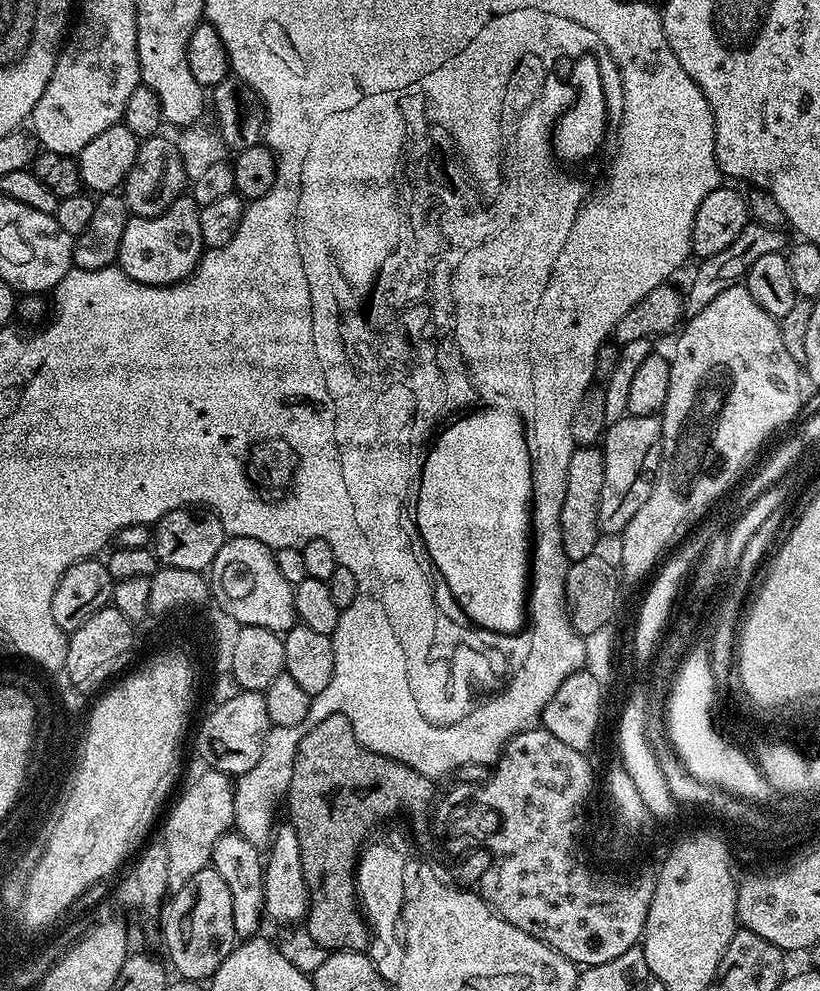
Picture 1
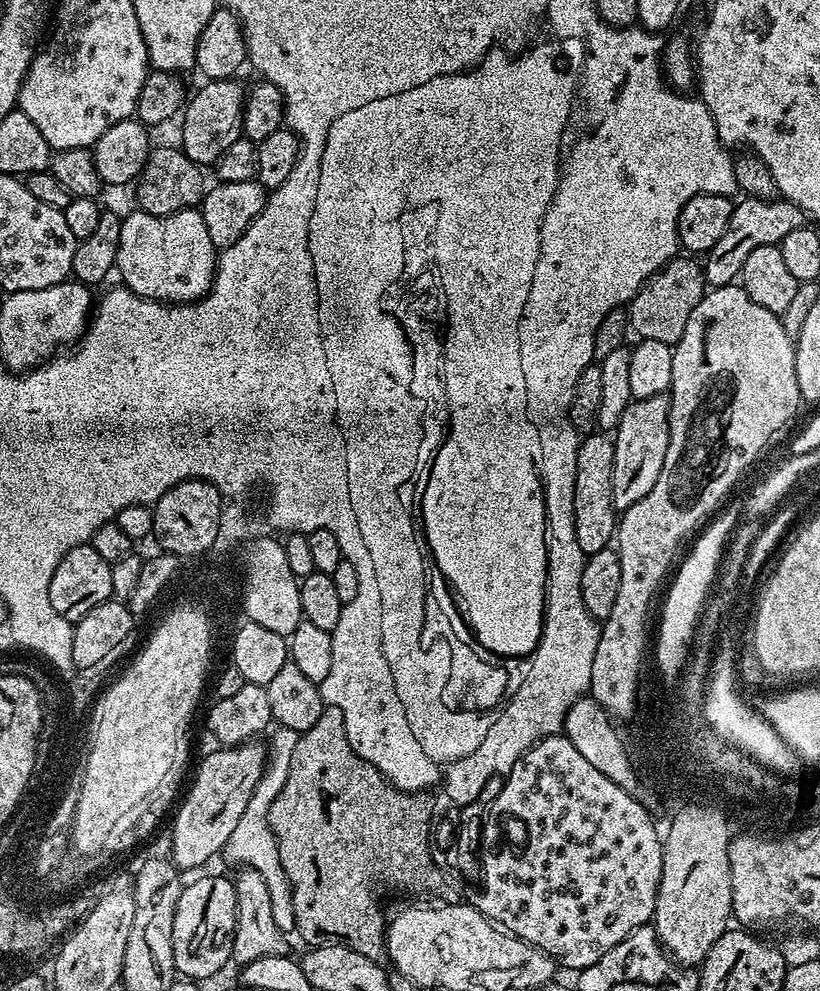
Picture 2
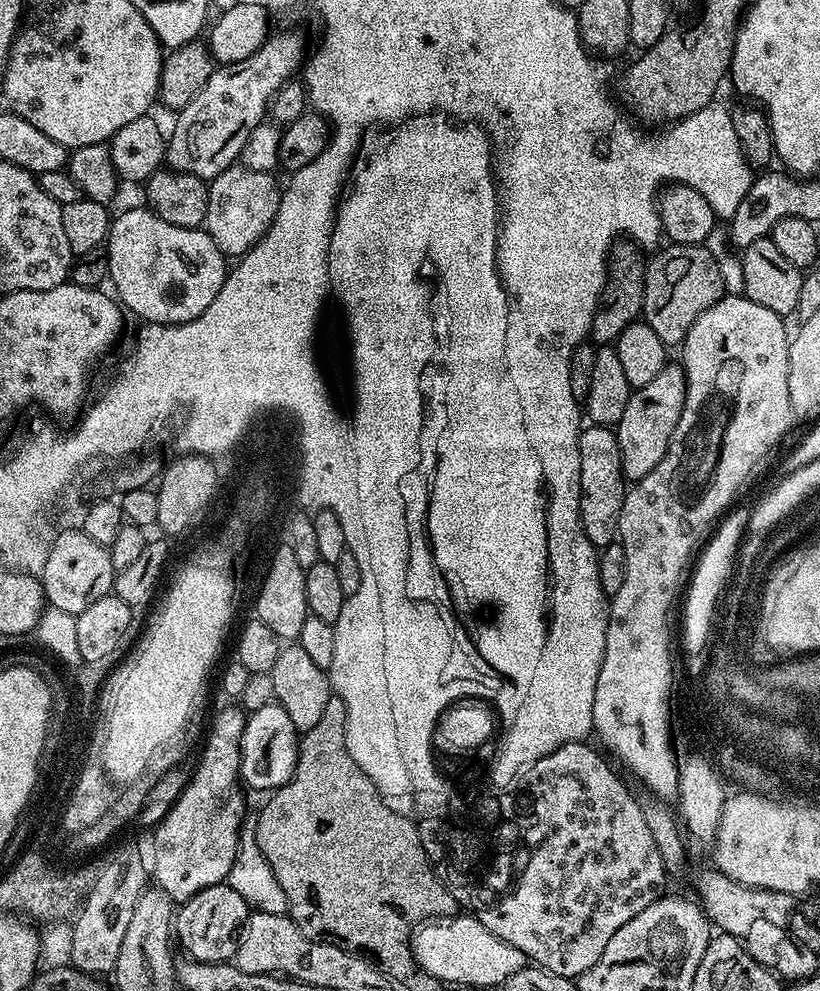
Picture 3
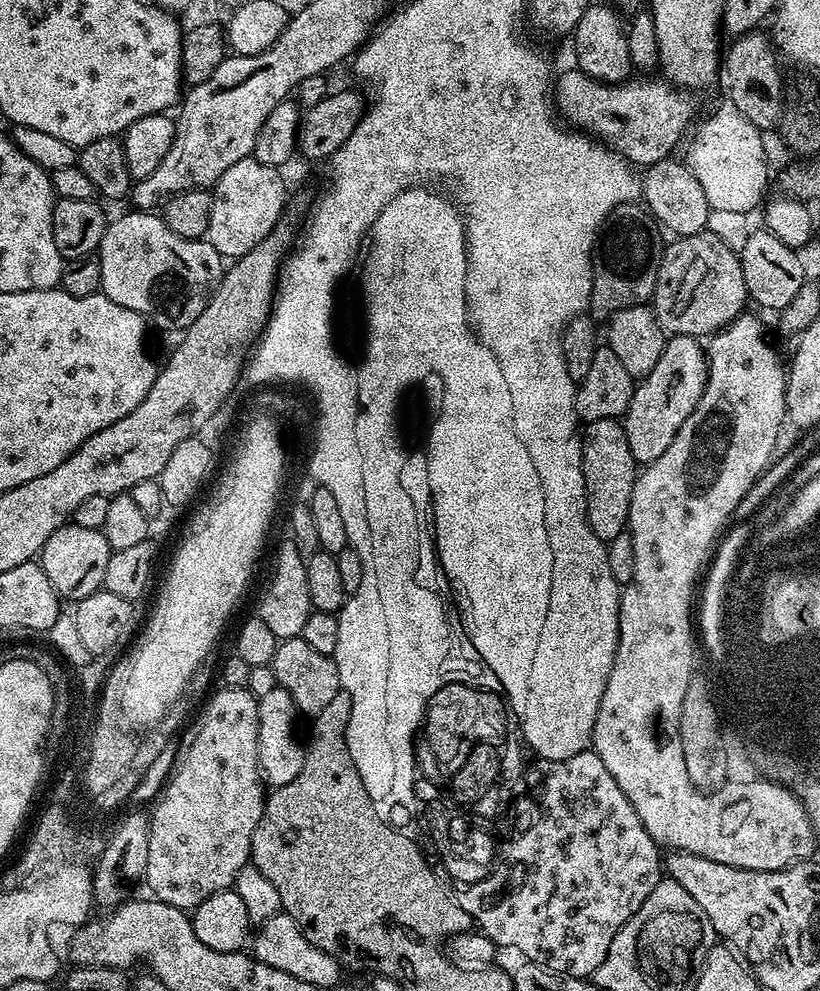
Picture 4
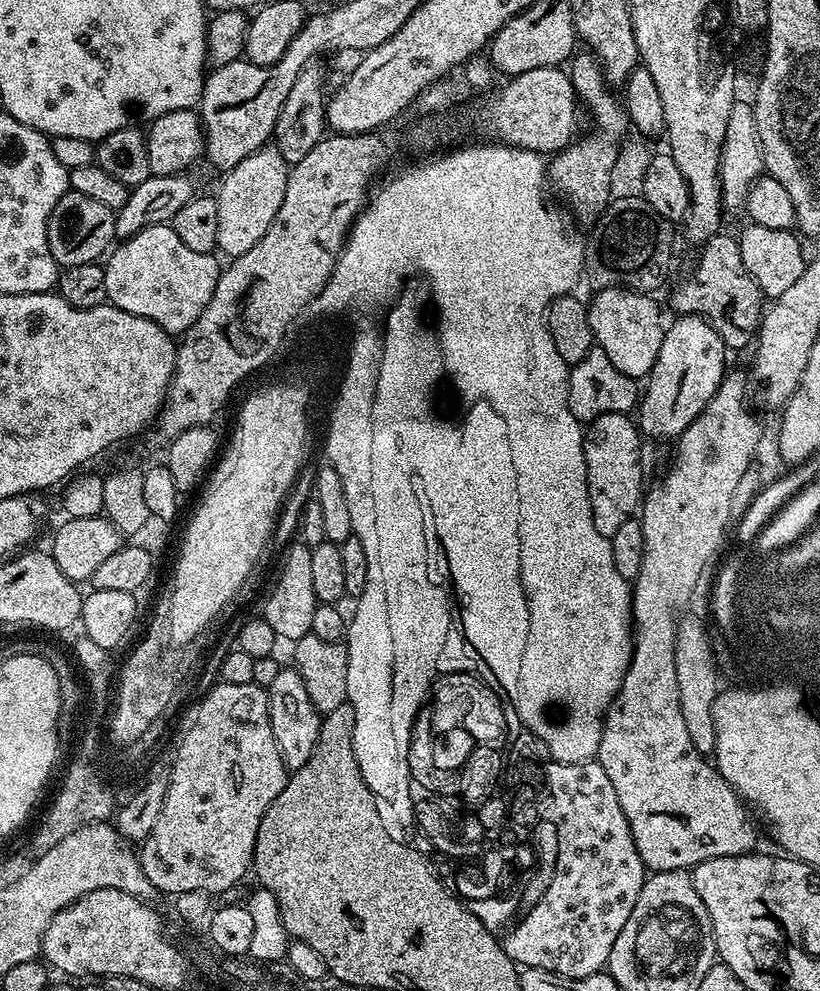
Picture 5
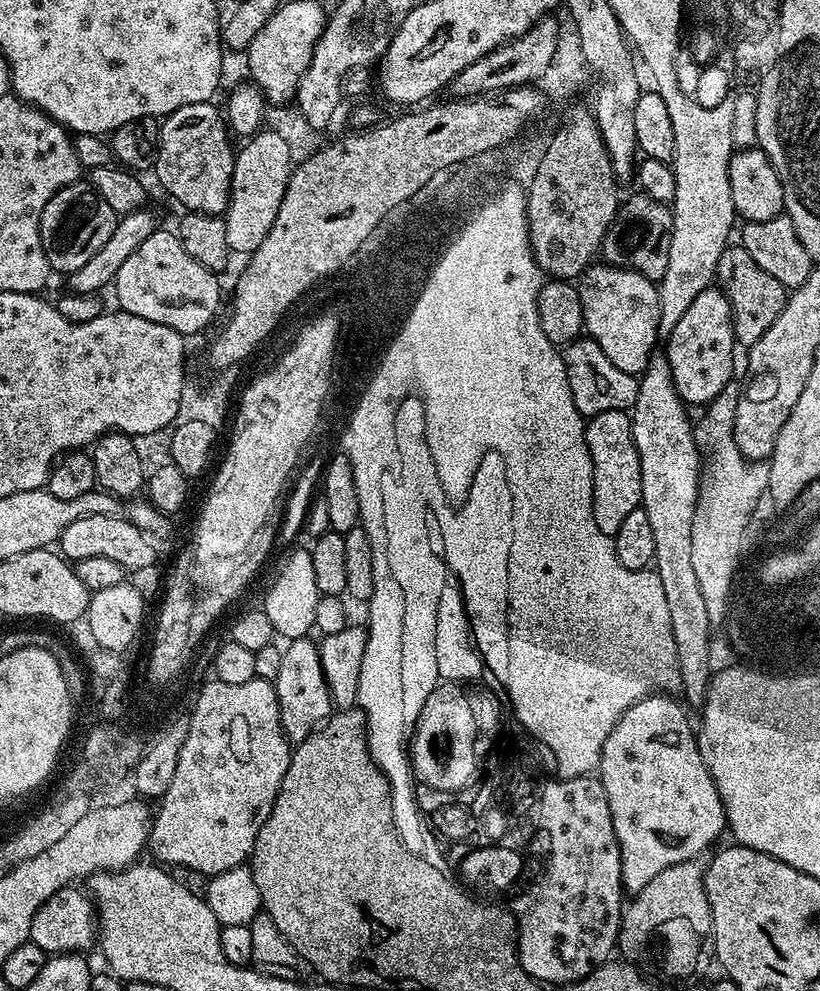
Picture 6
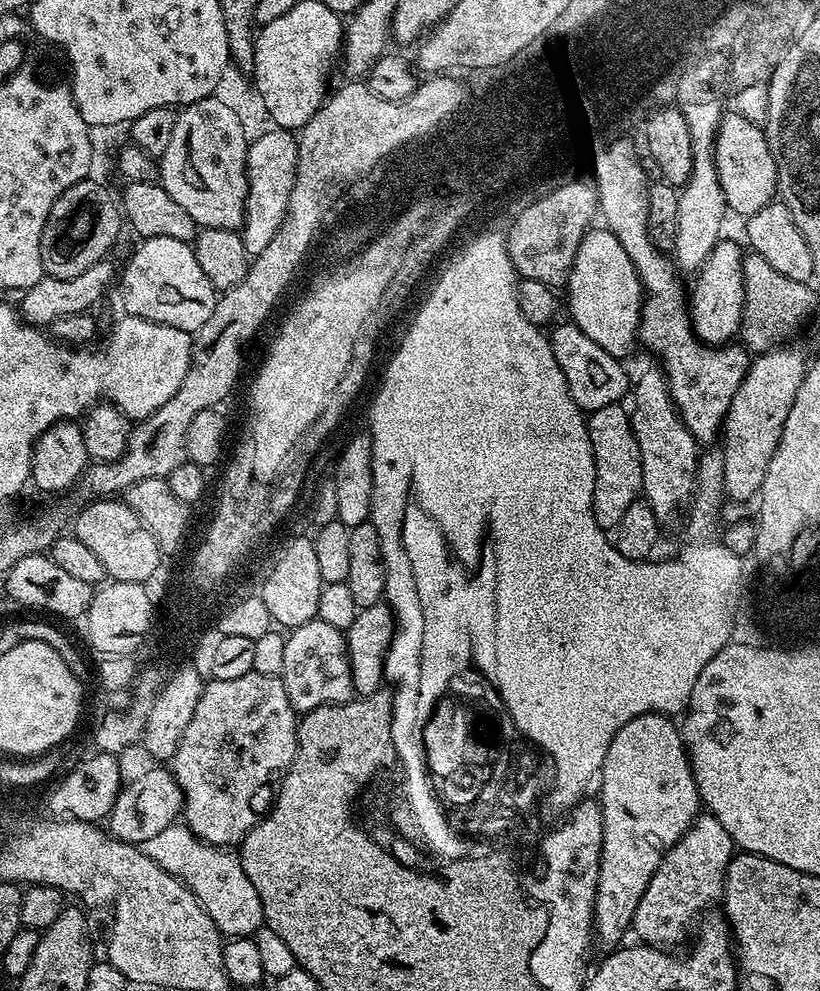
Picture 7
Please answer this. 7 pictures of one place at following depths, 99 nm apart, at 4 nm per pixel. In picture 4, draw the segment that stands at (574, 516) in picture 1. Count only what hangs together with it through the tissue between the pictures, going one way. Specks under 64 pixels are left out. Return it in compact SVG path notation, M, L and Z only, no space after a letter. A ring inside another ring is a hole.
M619 419L587 421L580 436L580 457L590 530L594 530L597 538L605 542L618 538L618 534L625 532L628 526L630 494L634 494L638 475L638 465L630 454L623 423Z

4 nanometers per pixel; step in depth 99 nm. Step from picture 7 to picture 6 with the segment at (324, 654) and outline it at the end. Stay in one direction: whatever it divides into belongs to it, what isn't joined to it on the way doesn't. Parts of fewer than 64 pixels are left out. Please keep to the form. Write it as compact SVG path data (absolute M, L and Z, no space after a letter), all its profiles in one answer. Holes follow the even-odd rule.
M308 638L287 641L282 651L282 667L278 670L278 678L274 682L282 730L292 746L301 744L312 733L313 728L323 724L334 711L328 683L322 670L319 647L310 641Z

